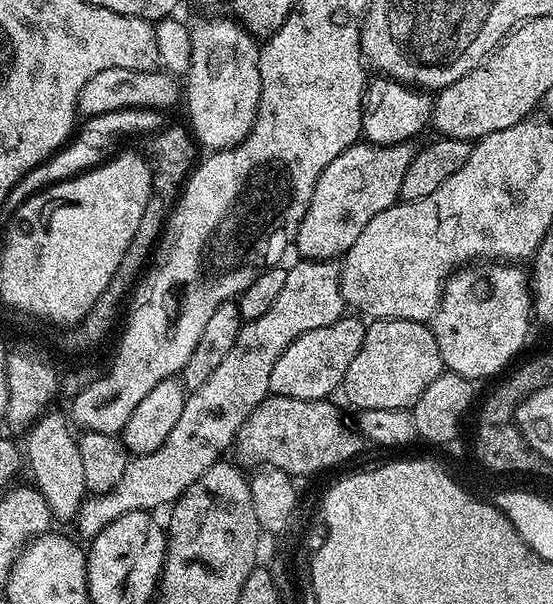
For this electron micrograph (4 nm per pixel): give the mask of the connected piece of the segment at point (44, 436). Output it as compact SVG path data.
M52 414L41 415L26 432L26 467L27 470L28 467L32 470L31 482L36 490L42 493L42 497L46 497L46 505L50 505L53 520L72 521L80 512L80 506L84 504L89 489L82 470L82 453L78 453L77 436L72 436L69 416Z

